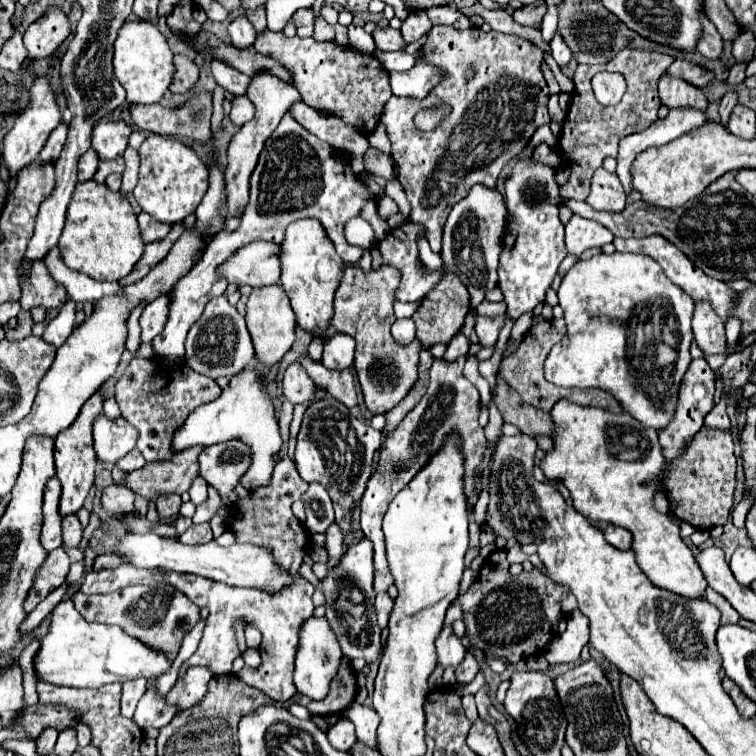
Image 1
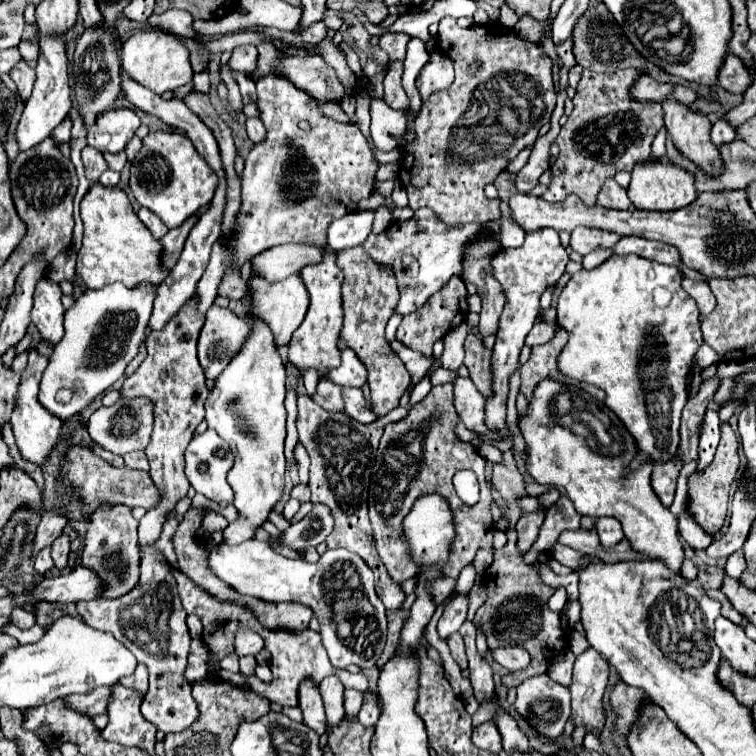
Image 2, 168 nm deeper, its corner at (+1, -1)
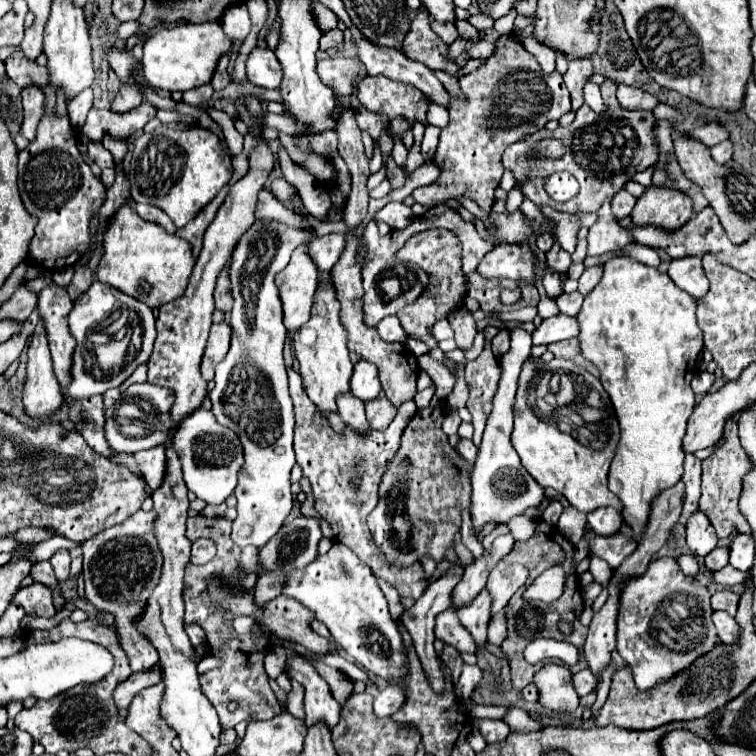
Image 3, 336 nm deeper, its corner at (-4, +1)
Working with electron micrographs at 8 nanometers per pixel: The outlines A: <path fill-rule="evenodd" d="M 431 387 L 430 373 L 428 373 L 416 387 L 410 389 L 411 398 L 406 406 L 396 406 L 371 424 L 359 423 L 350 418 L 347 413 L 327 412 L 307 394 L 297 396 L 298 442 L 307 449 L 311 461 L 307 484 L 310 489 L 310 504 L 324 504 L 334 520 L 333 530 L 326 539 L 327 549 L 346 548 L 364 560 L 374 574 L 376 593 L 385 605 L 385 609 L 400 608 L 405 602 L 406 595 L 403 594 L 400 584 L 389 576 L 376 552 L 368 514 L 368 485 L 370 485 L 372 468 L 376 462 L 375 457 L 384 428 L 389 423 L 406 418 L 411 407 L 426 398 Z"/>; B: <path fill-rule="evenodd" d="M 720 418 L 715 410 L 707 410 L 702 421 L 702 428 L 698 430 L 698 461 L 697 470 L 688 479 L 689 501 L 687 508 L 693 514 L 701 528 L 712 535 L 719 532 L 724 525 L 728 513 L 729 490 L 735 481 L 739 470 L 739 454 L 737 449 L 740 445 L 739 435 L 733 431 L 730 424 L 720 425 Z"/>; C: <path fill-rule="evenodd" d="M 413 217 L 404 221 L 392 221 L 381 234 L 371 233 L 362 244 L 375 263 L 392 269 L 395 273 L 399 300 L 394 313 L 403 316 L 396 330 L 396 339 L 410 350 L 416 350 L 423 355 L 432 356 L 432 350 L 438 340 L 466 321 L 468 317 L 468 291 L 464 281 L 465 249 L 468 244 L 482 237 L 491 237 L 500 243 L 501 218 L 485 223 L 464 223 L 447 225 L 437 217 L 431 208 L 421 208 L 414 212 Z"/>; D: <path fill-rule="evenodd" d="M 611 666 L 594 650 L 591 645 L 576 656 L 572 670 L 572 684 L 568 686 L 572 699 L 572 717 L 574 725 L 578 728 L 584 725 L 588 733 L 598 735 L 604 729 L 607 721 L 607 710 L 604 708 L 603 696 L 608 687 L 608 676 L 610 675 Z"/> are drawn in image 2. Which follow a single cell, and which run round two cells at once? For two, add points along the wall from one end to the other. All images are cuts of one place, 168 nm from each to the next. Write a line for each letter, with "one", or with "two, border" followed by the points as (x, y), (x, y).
A: one
B: two, border (720, 425), (719, 441), (712, 459), (702, 470), (694, 473)
C: two, border (463, 279), (453, 275), (420, 307), (403, 316)
D: one

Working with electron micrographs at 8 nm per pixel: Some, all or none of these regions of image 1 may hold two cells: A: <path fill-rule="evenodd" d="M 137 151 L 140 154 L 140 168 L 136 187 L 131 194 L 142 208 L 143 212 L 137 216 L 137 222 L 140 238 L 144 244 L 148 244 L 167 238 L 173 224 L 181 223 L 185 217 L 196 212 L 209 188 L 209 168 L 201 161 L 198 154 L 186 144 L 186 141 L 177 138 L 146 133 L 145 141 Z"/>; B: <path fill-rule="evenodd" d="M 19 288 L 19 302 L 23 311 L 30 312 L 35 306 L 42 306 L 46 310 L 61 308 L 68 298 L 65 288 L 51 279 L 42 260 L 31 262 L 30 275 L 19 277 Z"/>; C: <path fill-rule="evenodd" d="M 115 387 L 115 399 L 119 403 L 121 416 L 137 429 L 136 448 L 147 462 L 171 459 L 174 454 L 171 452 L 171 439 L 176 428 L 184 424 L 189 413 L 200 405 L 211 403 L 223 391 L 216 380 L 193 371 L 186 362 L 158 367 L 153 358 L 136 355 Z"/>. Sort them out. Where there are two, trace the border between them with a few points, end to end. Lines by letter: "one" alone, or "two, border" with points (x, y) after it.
A: two, border (143, 212), (145, 211), (153, 218), (168, 222), (171, 225)
B: one
C: one

